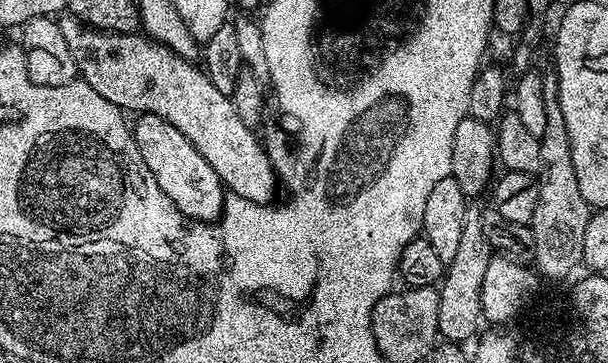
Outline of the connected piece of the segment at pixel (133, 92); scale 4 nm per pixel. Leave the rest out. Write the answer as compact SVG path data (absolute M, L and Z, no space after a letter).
M72 16L62 17L59 23L63 40L67 42L67 48L77 65L80 81L91 84L91 88L95 88L99 96L111 100L111 104L115 104L123 112L134 110L134 115L137 116L154 114L167 120L167 124L175 124L175 128L179 128L179 132L183 132L183 136L187 136L187 140L195 144L199 156L203 156L203 160L207 160L207 164L215 168L222 186L229 194L238 194L243 196L243 200L262 204L274 201L273 193L279 190L279 179L273 171L270 155L265 155L251 127L243 124L239 116L235 116L232 98L223 96L223 92L219 92L219 88L211 84L204 69L198 65L193 66L195 64L190 59L181 58L141 32L115 34L112 30L94 30Z

